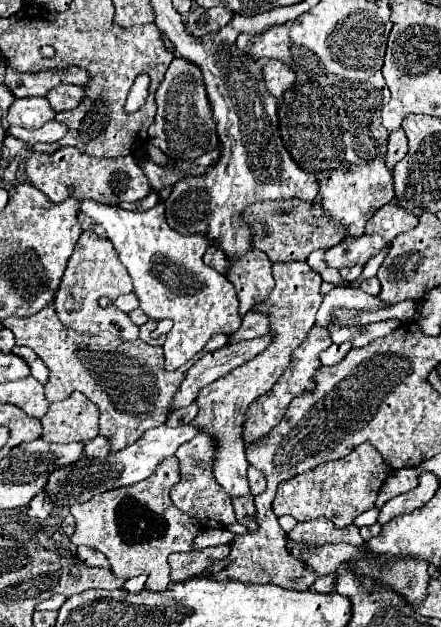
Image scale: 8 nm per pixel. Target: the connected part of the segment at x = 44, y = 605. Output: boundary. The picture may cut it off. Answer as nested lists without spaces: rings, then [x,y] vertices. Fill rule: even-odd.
[[[55,594],[53,598],[49,598],[49,600],[41,602],[41,604],[37,604],[37,610],[59,610],[59,608],[63,606],[63,602],[65,602],[65,600],[67,600],[65,596]]]

